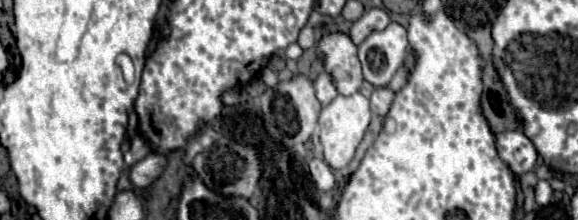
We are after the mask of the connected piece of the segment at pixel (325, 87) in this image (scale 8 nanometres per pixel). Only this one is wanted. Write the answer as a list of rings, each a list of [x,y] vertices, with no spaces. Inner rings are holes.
[[[326,71],[318,73],[318,77],[314,81],[314,87],[316,87],[316,97],[322,105],[328,105],[338,95],[338,91],[334,87],[334,81],[330,79],[330,75]]]

